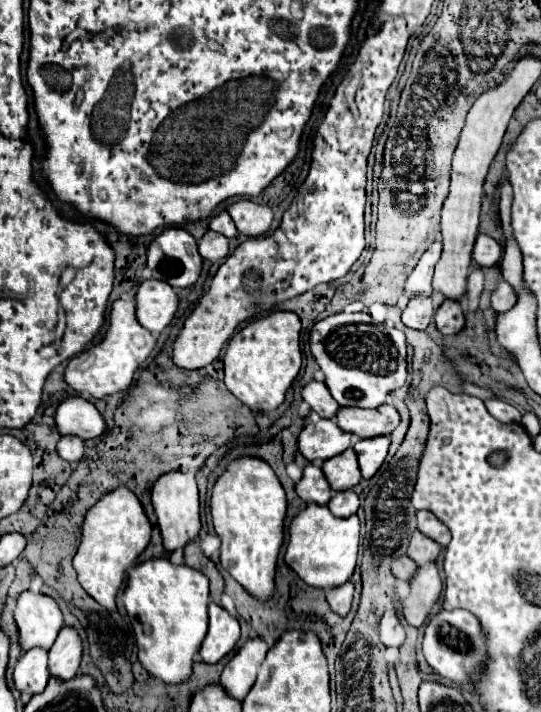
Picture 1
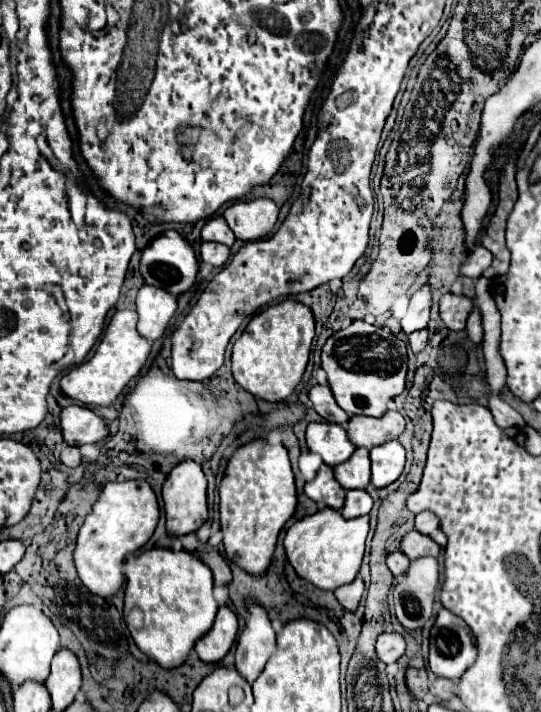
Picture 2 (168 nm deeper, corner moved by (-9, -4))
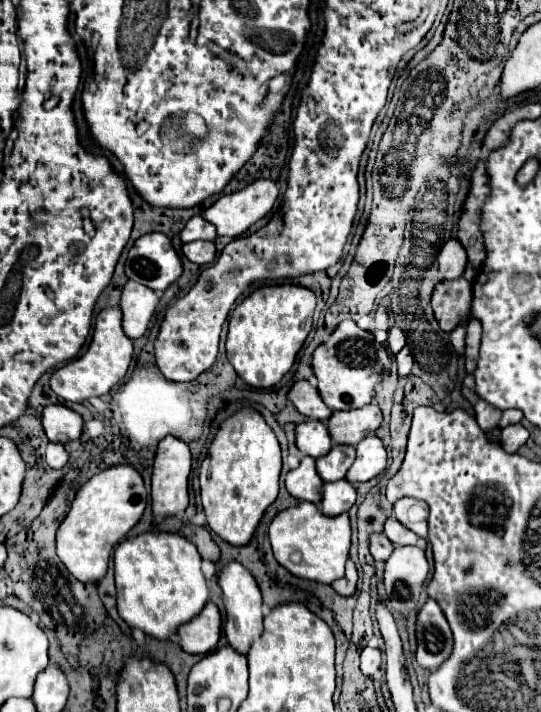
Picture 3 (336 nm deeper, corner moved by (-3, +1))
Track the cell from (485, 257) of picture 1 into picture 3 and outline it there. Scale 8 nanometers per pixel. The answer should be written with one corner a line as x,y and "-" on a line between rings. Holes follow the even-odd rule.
447,239
437,255
437,269
443,279
457,279
467,265
467,251
457,239

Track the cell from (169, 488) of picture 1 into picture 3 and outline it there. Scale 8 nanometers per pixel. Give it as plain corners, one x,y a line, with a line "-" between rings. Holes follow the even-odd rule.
167,435
157,443
157,453
153,459
153,471
151,471
151,507
155,517
183,517
187,505
189,505
189,481
191,473
191,453
187,443
183,443
177,437

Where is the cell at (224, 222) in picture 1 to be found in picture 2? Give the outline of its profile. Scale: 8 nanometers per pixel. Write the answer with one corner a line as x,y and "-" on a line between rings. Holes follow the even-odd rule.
223,216
211,218
211,220
203,226
201,238
203,238
205,242
221,242
221,244
227,244
227,246
233,246
233,242
235,242
235,234
233,234
233,230
225,224
225,218
223,218

